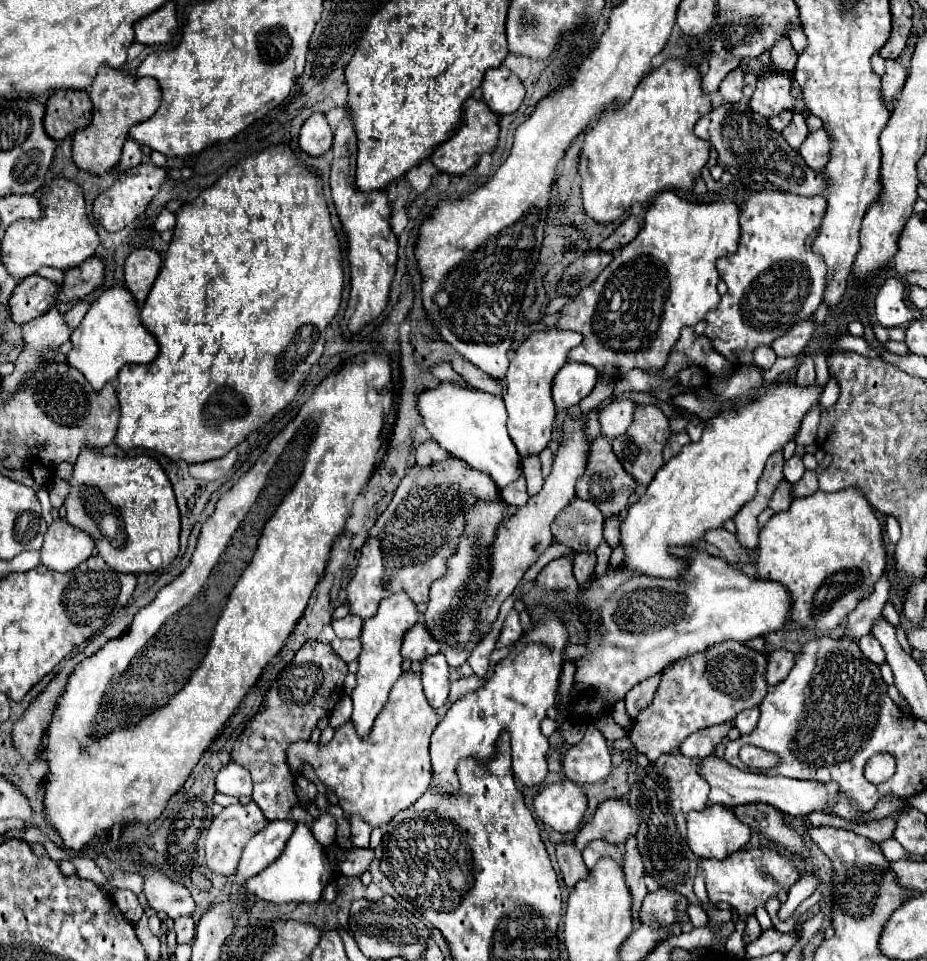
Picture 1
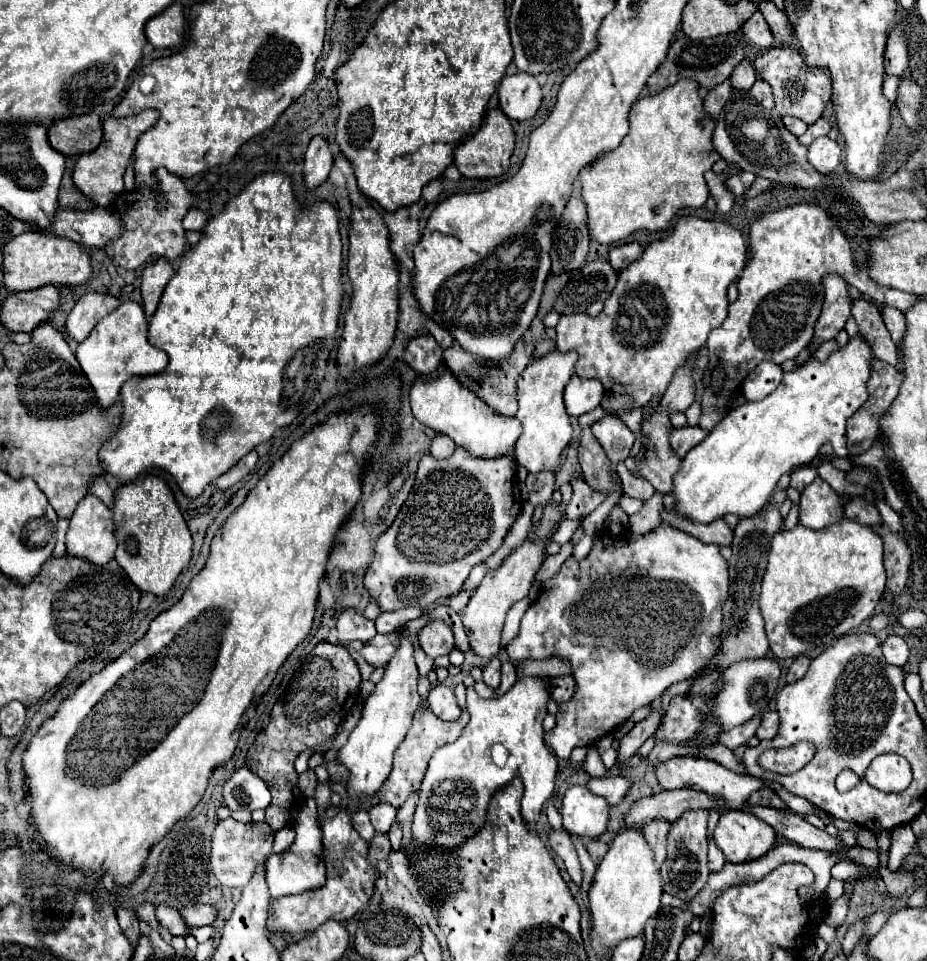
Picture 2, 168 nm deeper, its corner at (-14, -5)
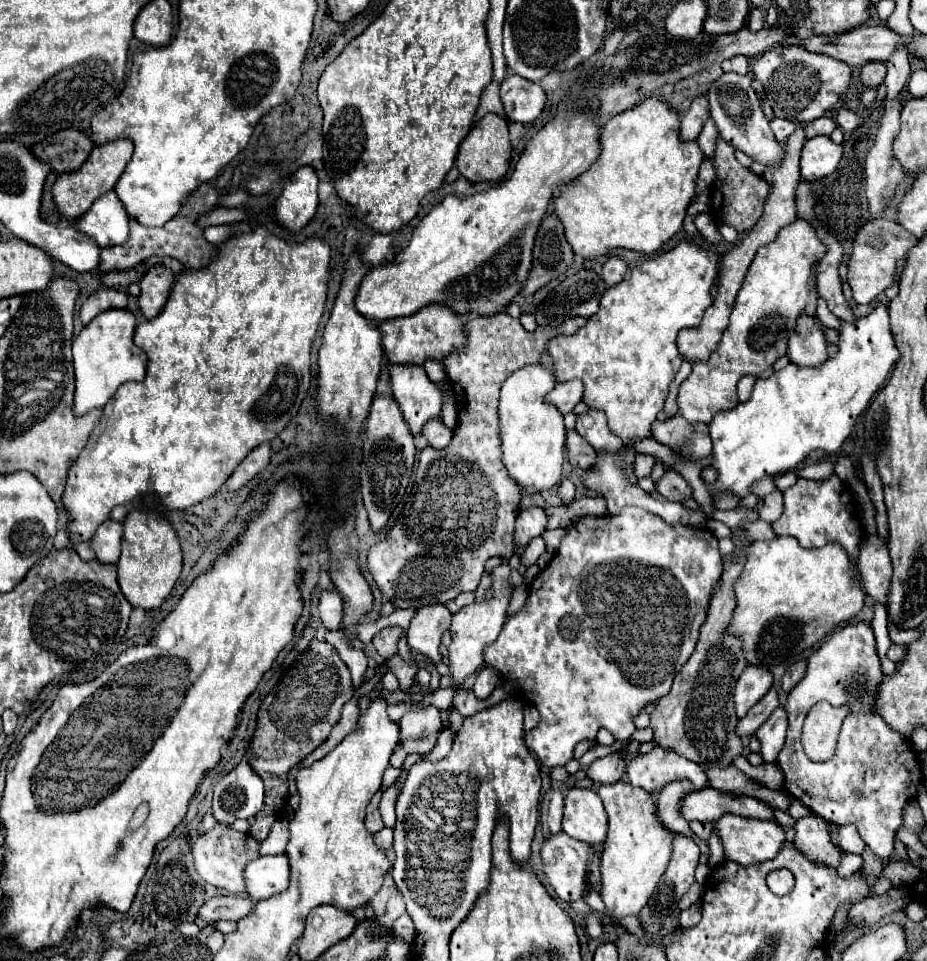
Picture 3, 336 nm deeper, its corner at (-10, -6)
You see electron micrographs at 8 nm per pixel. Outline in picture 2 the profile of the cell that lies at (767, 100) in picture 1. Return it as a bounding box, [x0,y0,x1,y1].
[754,46,832,124]

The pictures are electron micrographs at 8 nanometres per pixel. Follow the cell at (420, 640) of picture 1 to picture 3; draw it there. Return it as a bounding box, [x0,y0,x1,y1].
[408,605,450,663]

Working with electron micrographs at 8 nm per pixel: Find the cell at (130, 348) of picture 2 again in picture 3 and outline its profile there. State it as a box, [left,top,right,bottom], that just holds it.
[72,309,148,415]

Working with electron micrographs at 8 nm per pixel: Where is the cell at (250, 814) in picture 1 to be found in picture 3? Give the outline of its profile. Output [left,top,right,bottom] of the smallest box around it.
[192,825,260,893]

